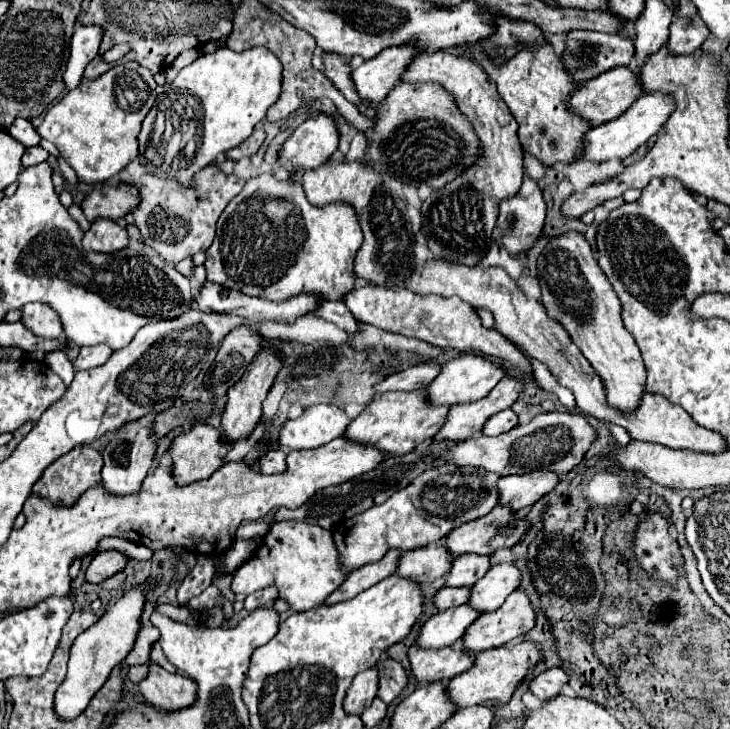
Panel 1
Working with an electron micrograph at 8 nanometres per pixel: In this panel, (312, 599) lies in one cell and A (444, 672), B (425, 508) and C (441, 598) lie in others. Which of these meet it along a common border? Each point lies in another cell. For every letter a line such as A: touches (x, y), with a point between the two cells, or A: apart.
A: apart
B: touches (337, 552)
C: apart

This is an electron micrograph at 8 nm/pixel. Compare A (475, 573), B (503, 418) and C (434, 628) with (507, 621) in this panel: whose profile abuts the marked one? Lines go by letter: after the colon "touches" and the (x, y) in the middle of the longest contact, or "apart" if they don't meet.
A: apart
B: apart
C: touches (468, 627)

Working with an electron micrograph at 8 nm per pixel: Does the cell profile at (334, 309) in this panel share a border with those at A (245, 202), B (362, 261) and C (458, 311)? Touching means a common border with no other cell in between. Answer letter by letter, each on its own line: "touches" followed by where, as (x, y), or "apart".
A: touches (331, 300)
B: apart
C: touches (349, 310)

